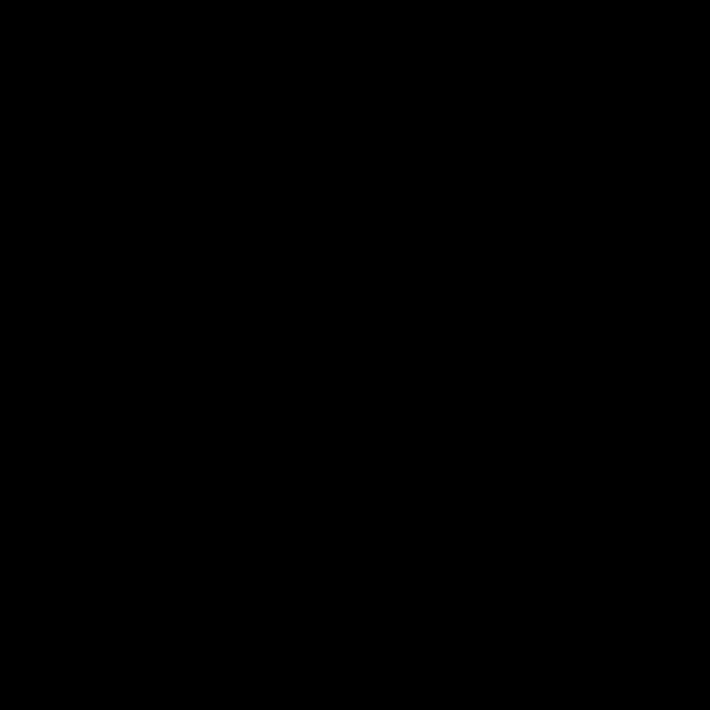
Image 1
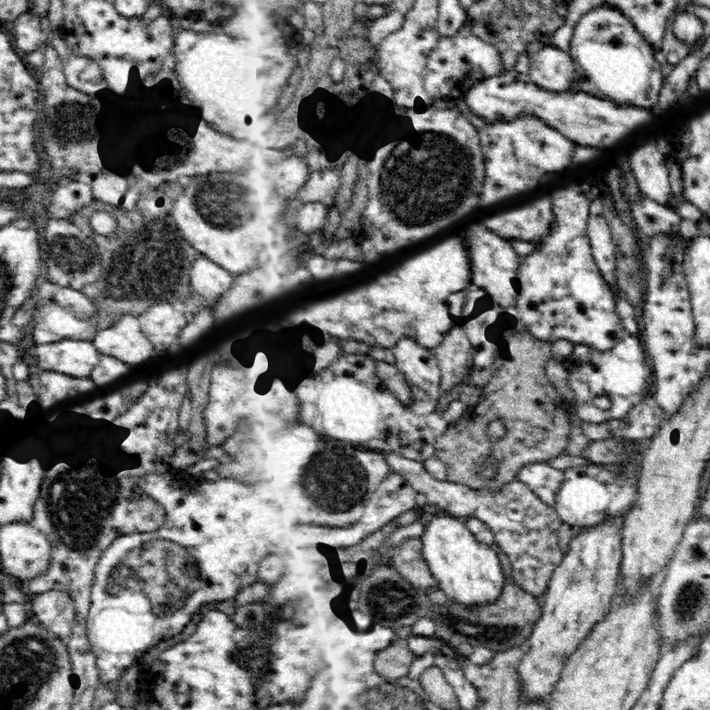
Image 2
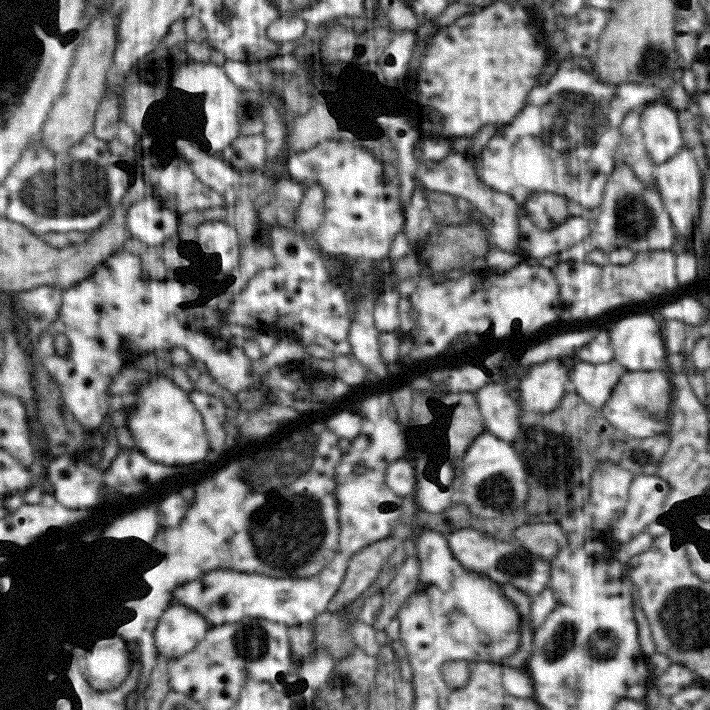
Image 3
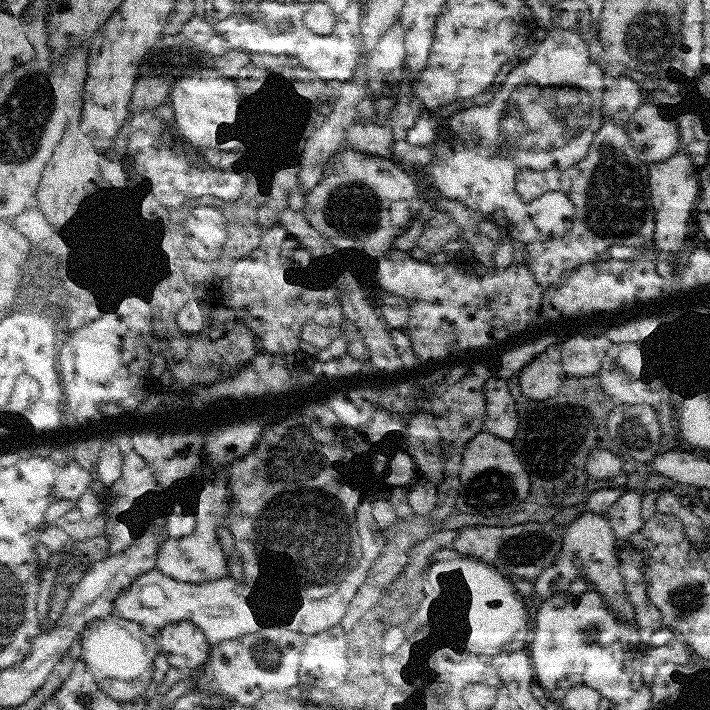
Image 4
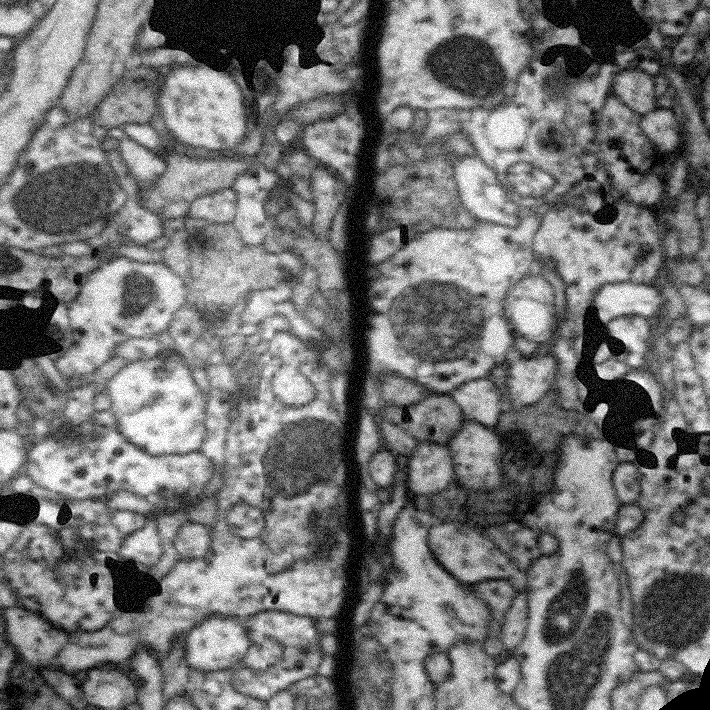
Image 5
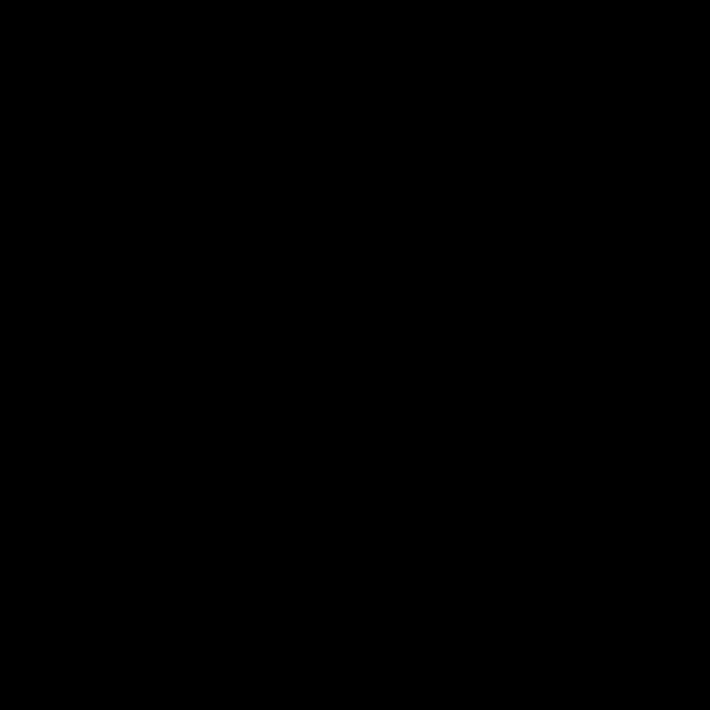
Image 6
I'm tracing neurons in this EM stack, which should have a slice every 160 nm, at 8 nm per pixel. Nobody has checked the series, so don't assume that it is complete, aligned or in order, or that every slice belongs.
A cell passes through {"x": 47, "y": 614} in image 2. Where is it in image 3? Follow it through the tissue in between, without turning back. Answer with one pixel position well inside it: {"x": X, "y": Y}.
{"x": 632, "y": 139}

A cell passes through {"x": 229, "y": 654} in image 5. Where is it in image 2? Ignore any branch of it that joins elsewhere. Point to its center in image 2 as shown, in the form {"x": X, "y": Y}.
{"x": 551, "y": 68}

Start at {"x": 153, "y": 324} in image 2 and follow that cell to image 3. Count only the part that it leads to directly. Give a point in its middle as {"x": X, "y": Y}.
{"x": 542, "y": 390}

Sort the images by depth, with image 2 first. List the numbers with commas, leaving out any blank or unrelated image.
2, 4, 3, 5

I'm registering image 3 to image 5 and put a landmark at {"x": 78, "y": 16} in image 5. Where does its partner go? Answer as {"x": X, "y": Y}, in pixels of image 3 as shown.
{"x": 69, "y": 4}

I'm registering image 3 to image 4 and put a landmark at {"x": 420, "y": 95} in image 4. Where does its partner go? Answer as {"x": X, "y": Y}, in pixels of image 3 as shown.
{"x": 434, "y": 112}

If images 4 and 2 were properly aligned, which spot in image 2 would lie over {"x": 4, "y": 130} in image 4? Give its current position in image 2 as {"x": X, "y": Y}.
{"x": 708, "y": 604}

